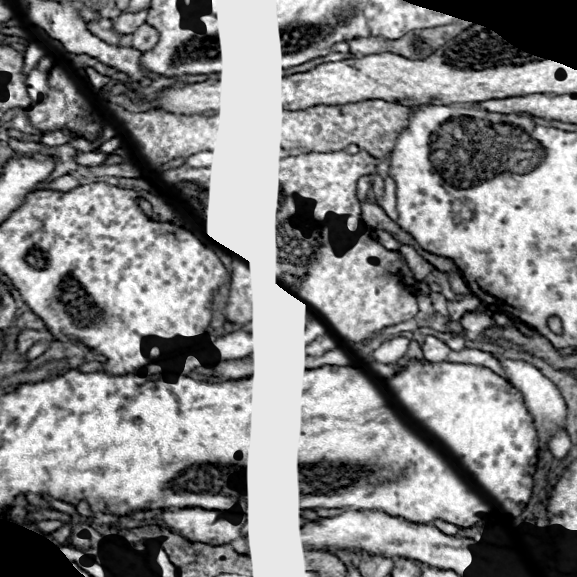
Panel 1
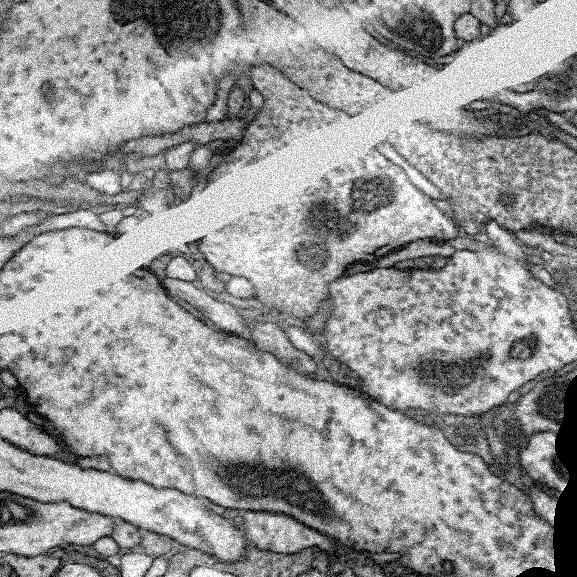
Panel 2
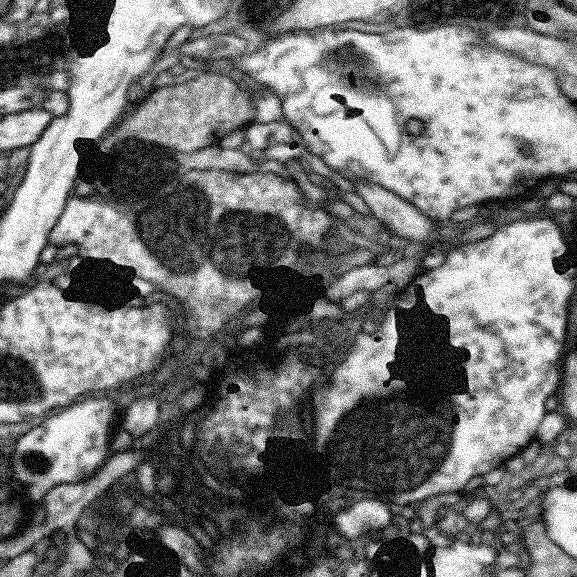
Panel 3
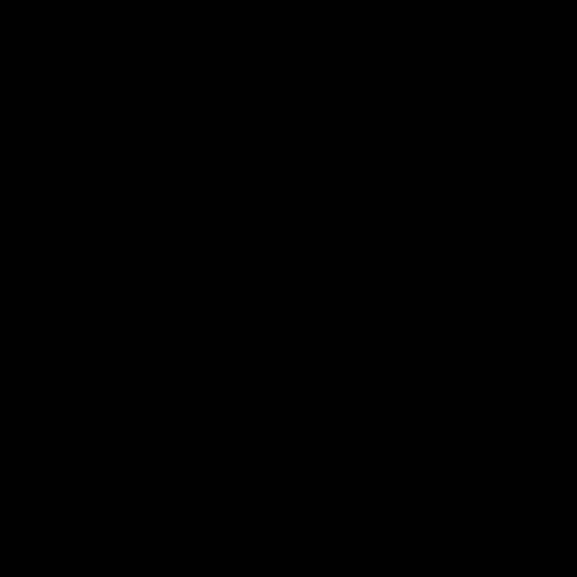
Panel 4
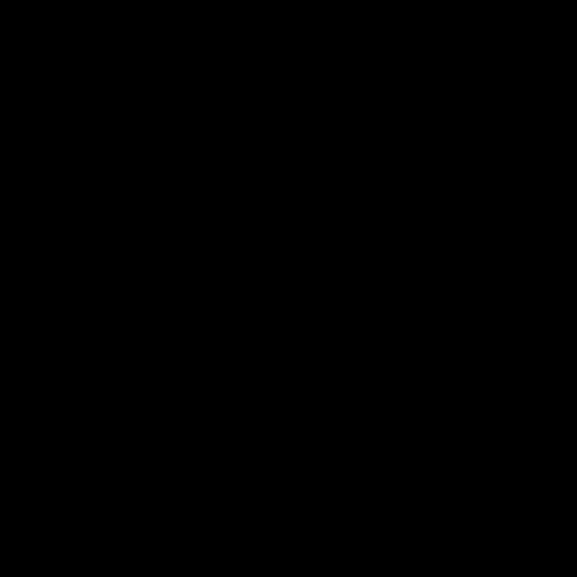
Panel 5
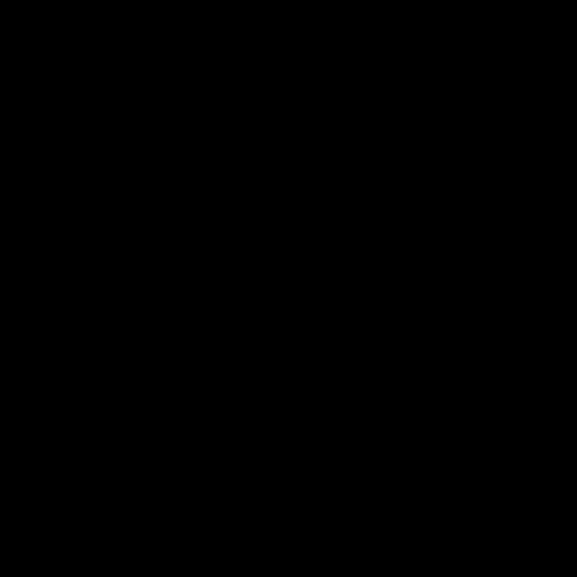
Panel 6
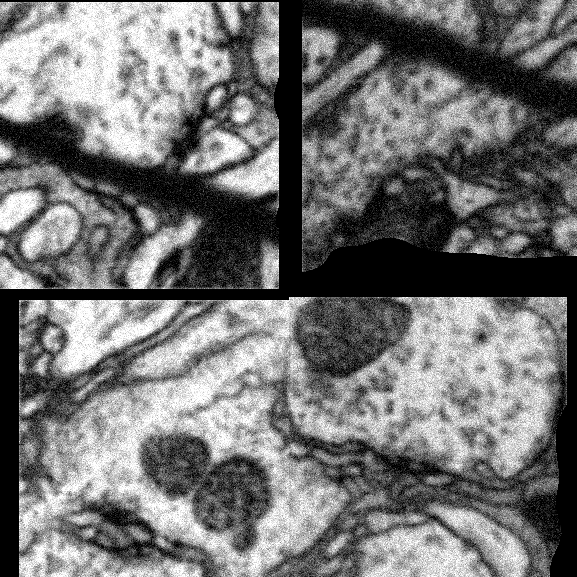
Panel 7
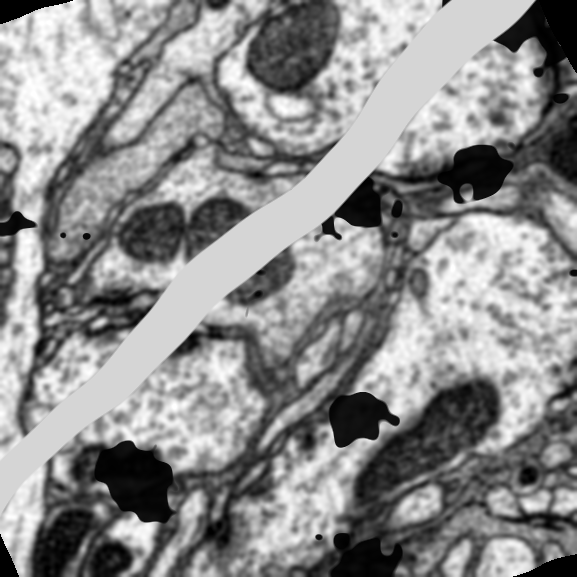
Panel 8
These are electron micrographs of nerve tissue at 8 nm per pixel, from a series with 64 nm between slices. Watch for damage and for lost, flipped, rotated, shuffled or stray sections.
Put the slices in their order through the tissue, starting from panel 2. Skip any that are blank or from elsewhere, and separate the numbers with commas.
2, 1, 7, 8, 3

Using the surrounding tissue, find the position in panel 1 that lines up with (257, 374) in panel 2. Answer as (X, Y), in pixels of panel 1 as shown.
(310, 391)

